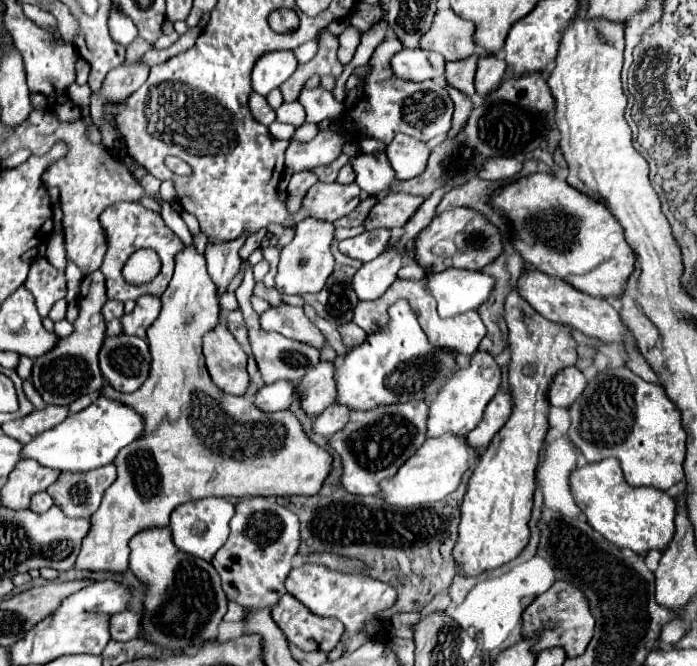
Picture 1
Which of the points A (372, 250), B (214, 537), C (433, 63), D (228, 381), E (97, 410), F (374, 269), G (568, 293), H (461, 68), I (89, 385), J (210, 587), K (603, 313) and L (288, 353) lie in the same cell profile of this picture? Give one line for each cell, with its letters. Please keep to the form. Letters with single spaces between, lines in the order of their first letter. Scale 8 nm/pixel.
A
B
C
D
E
F
G K
H
I
J
L

